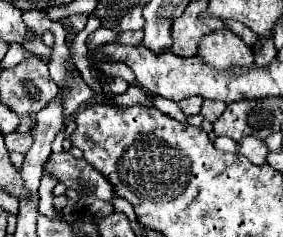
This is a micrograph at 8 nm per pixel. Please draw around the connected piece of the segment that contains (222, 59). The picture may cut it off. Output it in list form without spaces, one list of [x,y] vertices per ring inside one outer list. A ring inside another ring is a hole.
[[[218,30],[202,38],[198,56],[216,70],[234,66],[254,66],[252,48],[248,48],[232,30]]]

